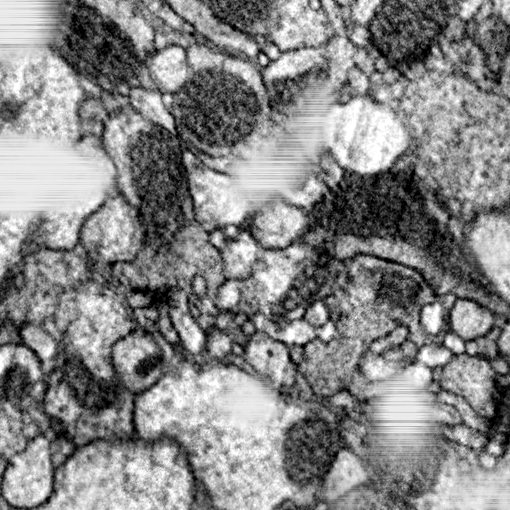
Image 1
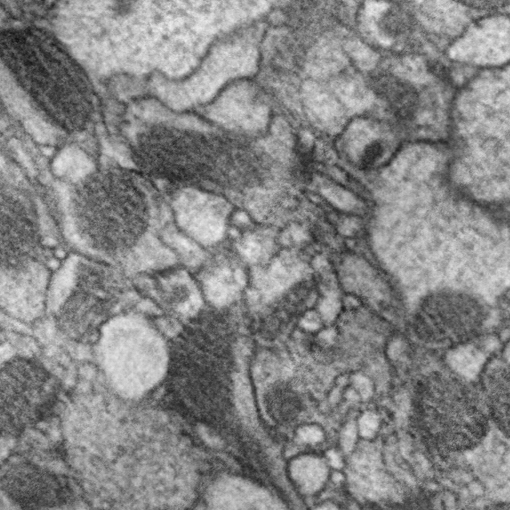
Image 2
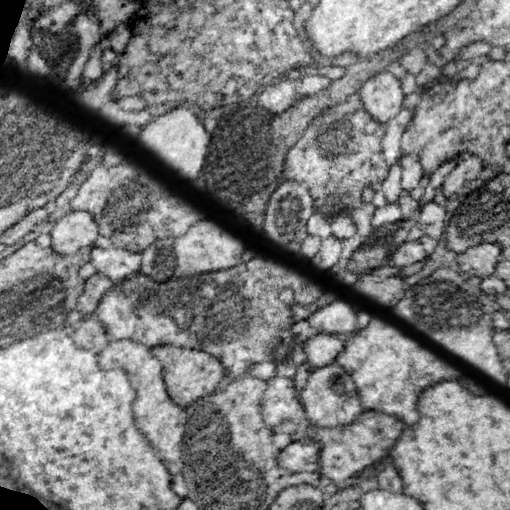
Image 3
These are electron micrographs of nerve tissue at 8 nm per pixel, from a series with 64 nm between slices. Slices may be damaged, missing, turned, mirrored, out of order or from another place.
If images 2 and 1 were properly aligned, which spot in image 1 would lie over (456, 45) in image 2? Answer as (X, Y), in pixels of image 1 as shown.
(34, 445)

